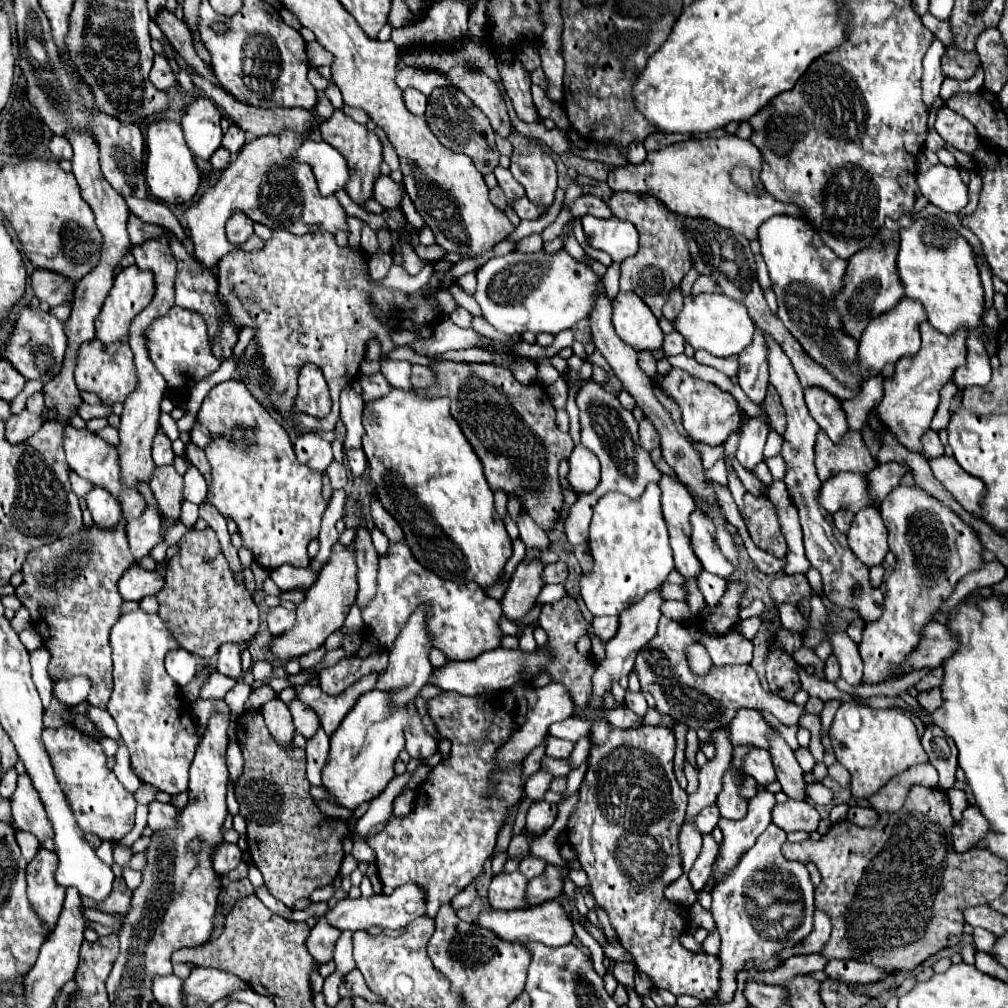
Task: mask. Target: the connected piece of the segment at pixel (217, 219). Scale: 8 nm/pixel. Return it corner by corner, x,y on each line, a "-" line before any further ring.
285,130
279,136
261,136
247,142
243,150
223,170
221,180
209,188
199,202
187,208
189,232
195,244
195,258
201,266
213,268
219,258
229,252
225,238
225,222
235,212
245,212
253,222
261,222
271,230
285,230
291,234
305,234
325,230
331,234
349,232
347,214
335,196
321,196
315,176
309,166
291,160
291,154
307,140
307,134
295,134

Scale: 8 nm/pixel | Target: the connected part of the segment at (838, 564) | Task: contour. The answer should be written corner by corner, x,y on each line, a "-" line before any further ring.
767,336
767,346
769,346
769,374
771,374
769,382
777,390
777,394
781,396
781,404
787,412
787,430
783,434
783,450
781,450
781,456
787,466
783,482
787,482
787,492
799,510
803,536
805,536
807,560
813,564
813,568
817,568
821,572
823,592
831,604
835,604
841,610
859,614
859,618
865,624
875,622
875,618
879,618
879,614
883,610
883,592
869,584
869,568
863,566
863,562
859,562
853,556
853,552
847,544
847,536
843,532
835,530
833,516
817,502
821,480
817,478
817,472
815,472
813,446
815,446
815,436
819,432
819,426
809,416
809,410
803,400
803,386
799,384
789,358
783,354
783,350
769,336

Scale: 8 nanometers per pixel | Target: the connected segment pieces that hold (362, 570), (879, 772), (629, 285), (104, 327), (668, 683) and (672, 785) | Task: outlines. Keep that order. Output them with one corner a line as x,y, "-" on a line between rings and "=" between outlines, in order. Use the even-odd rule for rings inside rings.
365,524
357,526
355,550
357,550
357,580
359,580
357,602
363,608
375,594
375,574
377,574
377,560
379,560
371,542
369,528
=
845,702
835,714
829,738
837,760
851,772
853,798
867,798
885,786
895,774
929,762
913,720
897,708
875,710
859,702
=
613,192
613,196
607,200
607,206
611,206
613,216
635,224
641,236
639,252
633,258
625,258
621,262
619,288
621,292
635,292
651,308
651,312
661,318
661,308
667,302
671,290
691,268
687,240
683,238
683,230
679,230
679,214
669,212
653,196
639,196
633,192
=
127,266
123,268
117,276
115,276
115,284
109,290
103,308
97,316
95,328
97,328
97,338
103,340
105,344
117,342
123,336
129,334
129,324
133,322
133,318
147,306
147,302
151,302
151,294
155,290
155,278
151,278
151,274
147,274
147,270
139,270
137,266
=
663,616
659,620
659,630
655,638
651,638
651,642
647,642
647,646
643,646
643,650
639,650
637,654
635,672
639,676
641,690
649,692
655,698
657,710
661,714
679,718
689,728
705,728
709,732
727,726
739,708
768,709
780,722
788,726
797,725
805,712
821,714
823,702
819,698
809,698
805,706
797,706
793,702
785,702
775,694
767,694
761,688
759,678
751,666
715,666
707,676
691,674
685,658
685,646
689,646
691,642
695,642
695,638
685,626
681,626
681,622
=
609,694
607,700
605,700
603,710
599,710
599,712
589,710
587,716
585,716
585,718
593,718
593,720
595,720
595,724
593,724
593,728
591,728
591,734
589,734
589,740
591,740
591,752
589,752
591,764
589,764
589,770
587,770
587,774
585,774
585,778
583,778
583,784
581,784
581,790
579,790
579,792
581,792
579,804
577,804
577,808
575,808
573,816
571,816
571,820
569,820
569,824
567,824
567,842
575,848
577,860
581,862
583,870
587,872
587,878
589,878
589,882
591,882
591,892
593,892
595,902
609,914
609,922
611,922
613,930
617,932
619,944
633,956
633,962
635,962
637,970
643,972
643,974
647,974
647,976
651,978
651,982
653,982
655,988
669,990
669,992
671,992
671,990
679,990
679,994
675,994
675,996
687,994
687,996
695,996
695,998
701,998
701,1000
711,1000
711,998
715,996
717,988
719,988
719,968
721,968
719,958
717,958
717,956
709,956
709,954
693,954
693,952
689,952
687,948
681,946
679,938
681,938
681,934
685,934
689,918
687,918
687,914
681,910
679,904
667,900
665,894
663,894
665,886
673,884
673,882
683,874
683,870
681,870
681,856
679,856
679,850
677,850
677,834
679,834
679,828
681,828
683,818
685,818
687,792
677,784
675,774
673,774
675,736
673,736
673,732
655,732
653,726
641,726
641,728
637,728
637,730
617,730
617,728
611,728
611,726
603,720
603,714
605,714
607,710
611,710
611,708
615,708
615,702
613,702
613,698
611,698
611,694

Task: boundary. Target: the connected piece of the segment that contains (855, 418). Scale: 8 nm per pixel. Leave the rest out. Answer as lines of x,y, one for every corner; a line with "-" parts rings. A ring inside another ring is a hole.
877,374
875,378
869,378
863,384
861,392
855,398
841,402
841,408
845,412
849,428
851,430
865,428
865,418
881,402
881,398
883,398
883,376

